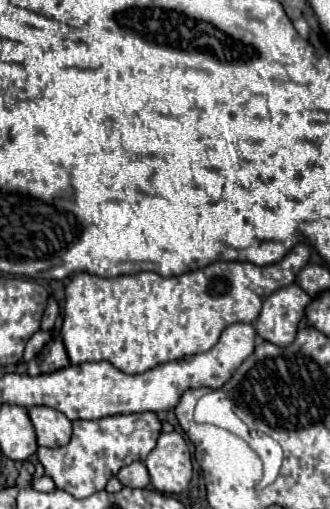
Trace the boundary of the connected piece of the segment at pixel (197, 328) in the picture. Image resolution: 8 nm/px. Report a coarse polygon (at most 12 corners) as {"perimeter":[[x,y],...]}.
{"perimeter":[[309,262],[73,276],[71,364],[125,374],[213,348]]}

